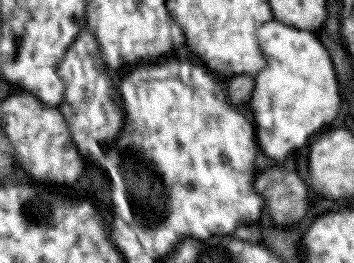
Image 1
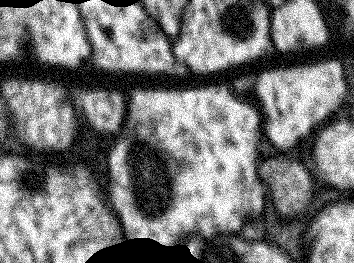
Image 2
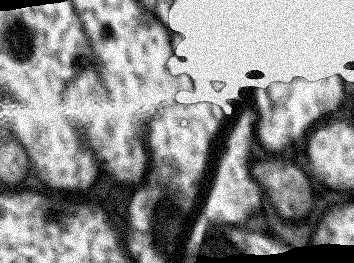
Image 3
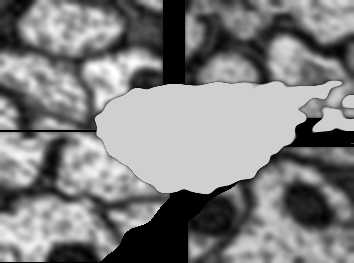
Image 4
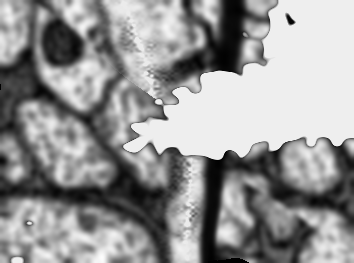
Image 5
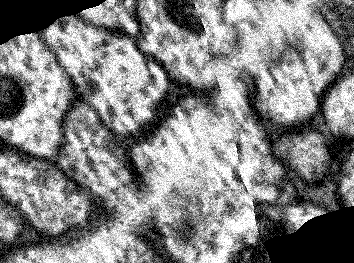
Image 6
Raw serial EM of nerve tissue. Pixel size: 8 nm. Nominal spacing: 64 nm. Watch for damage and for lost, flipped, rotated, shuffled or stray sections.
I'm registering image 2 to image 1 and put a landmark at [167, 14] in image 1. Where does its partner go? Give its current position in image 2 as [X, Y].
[173, 57]

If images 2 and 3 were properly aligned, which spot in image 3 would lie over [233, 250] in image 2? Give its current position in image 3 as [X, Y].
[232, 240]

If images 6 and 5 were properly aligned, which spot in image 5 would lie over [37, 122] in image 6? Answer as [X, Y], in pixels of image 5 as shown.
[86, 79]

